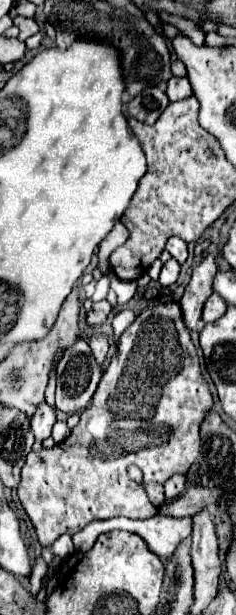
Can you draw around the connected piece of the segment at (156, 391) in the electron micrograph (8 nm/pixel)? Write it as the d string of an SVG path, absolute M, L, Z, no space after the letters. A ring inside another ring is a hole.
M179 304L145 308L121 334L117 354L69 438L51 450L41 448L27 456L17 494L35 526L39 544L51 546L61 534L73 536L93 520L155 516L145 488L127 476L127 466L139 466L145 482L159 484L177 472L187 474L201 452L199 430L211 408L213 398L201 376ZM41 478L61 494L41 494ZM105 478L107 488L103 488Z

